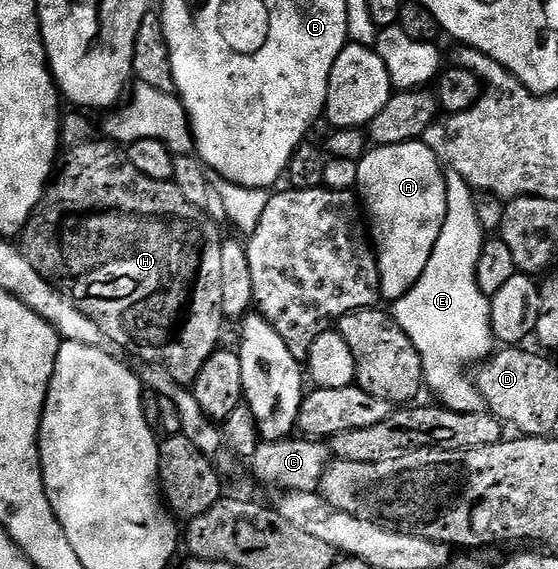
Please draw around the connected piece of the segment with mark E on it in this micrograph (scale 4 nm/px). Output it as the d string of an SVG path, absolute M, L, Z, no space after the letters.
M450 164L444 167L444 178L447 215L441 236L437 236L437 248L433 248L421 280L393 303L393 317L423 358L426 389L431 389L446 409L464 414L484 409L484 405L478 385L467 379L463 369L490 358L497 343L491 331L491 303L477 288L477 256L481 256L485 231L477 224L475 194Z

